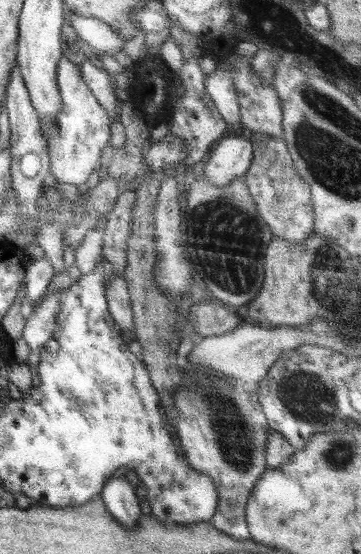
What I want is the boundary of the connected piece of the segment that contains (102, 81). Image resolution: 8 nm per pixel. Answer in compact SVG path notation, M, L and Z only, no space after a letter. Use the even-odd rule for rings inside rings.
M89 60L82 63L80 72L83 82L88 86L96 100L99 101L101 107L107 111L110 121L115 121L117 119L115 105L117 105L119 92L114 87L113 78L105 69L96 67Z

